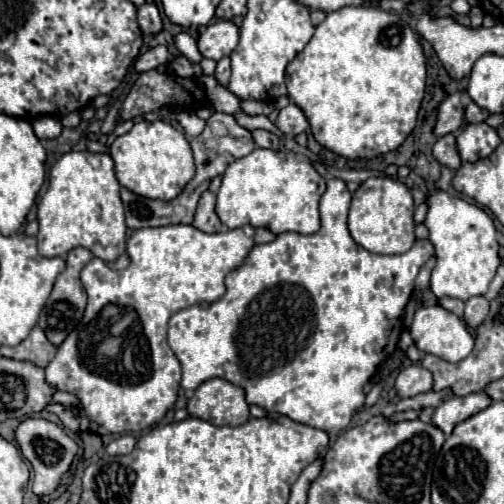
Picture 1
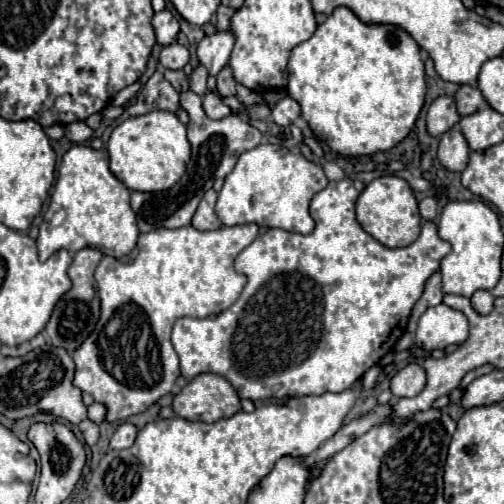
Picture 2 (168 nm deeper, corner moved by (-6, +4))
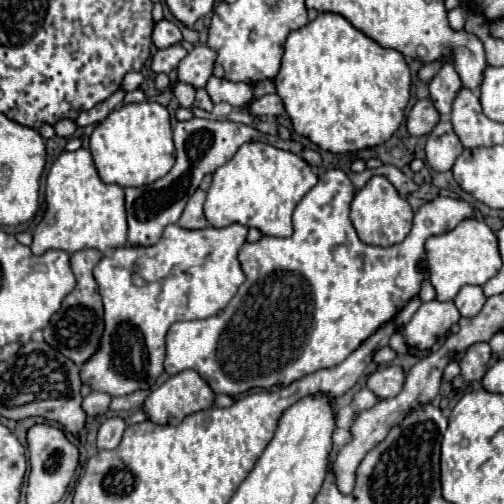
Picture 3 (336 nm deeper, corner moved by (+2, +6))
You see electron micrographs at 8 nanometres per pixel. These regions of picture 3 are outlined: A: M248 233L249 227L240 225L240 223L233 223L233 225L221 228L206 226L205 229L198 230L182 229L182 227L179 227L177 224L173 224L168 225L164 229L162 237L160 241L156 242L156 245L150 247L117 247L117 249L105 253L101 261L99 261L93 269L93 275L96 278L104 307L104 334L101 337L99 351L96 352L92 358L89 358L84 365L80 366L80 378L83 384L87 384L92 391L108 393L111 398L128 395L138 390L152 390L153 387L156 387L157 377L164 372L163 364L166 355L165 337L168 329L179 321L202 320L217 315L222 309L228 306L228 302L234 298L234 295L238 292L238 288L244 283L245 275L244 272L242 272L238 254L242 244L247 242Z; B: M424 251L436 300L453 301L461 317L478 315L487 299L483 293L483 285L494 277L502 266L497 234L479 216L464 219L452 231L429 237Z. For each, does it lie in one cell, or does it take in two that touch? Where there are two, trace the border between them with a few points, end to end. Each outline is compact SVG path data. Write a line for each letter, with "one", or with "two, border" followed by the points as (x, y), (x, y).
A: one
B: two, border (482, 286), (465, 284), (453, 300)

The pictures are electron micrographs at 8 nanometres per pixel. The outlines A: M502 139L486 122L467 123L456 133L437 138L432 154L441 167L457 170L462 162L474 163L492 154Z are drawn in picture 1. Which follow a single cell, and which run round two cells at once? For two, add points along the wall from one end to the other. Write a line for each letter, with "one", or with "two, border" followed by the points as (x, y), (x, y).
A: two, border (456, 133), (456, 150), (462, 161)

